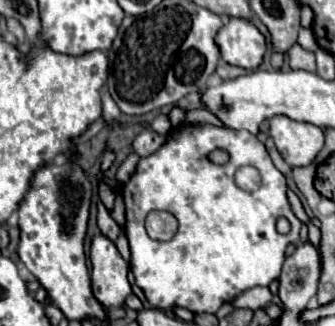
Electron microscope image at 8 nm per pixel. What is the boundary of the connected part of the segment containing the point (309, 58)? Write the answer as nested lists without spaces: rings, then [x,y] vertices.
[[[293,44],[291,50],[287,52],[287,56],[289,56],[289,66],[293,70],[315,72],[315,54],[305,50],[301,44]]]

